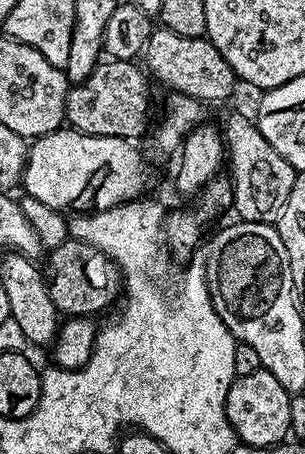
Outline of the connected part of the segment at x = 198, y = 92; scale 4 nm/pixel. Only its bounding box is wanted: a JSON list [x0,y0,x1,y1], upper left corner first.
[143,26,239,102]

